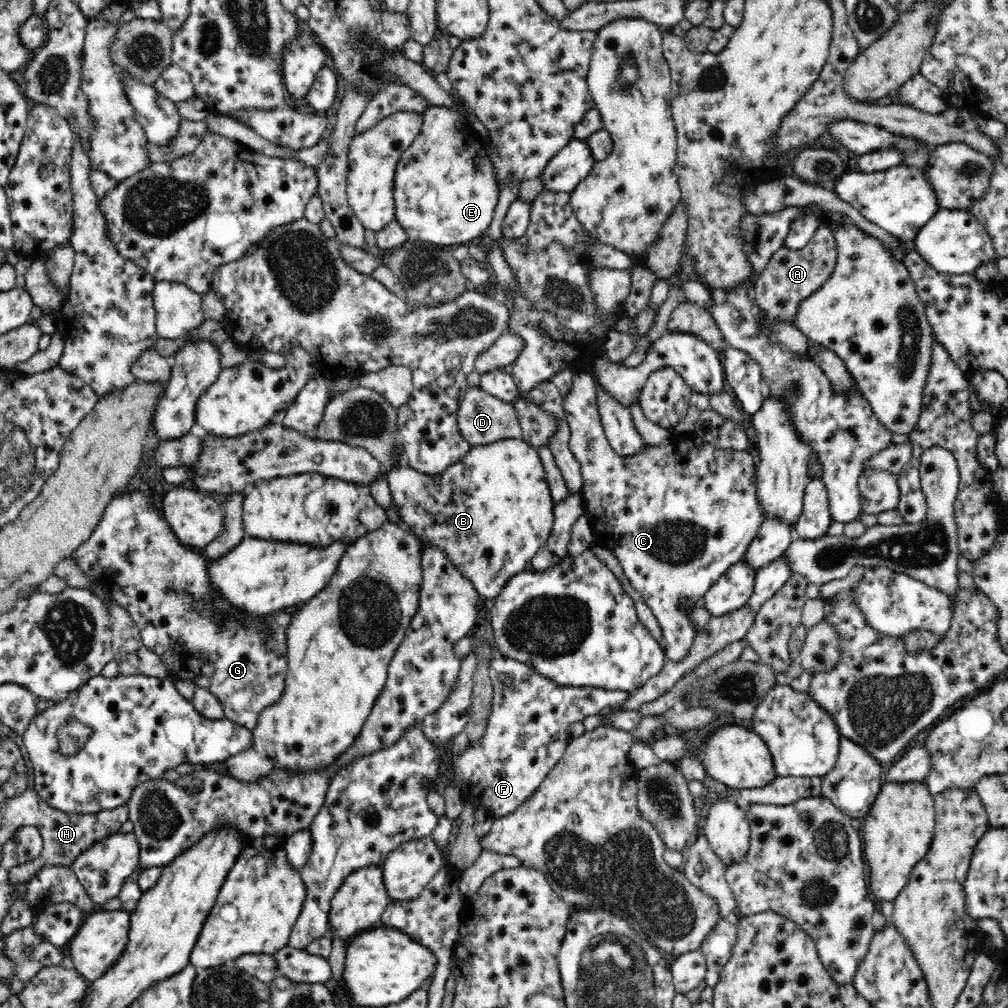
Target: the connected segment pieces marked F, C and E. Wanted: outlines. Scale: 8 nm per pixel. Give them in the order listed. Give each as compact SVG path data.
M502 656L490 662L489 673L493 686L492 707L486 723L484 736L476 744L470 743L463 755L457 760L457 773L461 789L467 803L484 806L490 809L495 818L509 815L524 804L562 758L565 748L570 742L568 726L574 722L582 722L587 716L600 714L606 708L622 708L631 698L628 691L608 691L603 688L568 687L558 685L534 669Z
M584 370L583 372L576 372L572 376L572 382L568 387L570 394L566 396L564 400L564 410L566 411L566 417L568 417L569 428L571 429L570 447L576 459L582 466L582 492L578 492L581 496L587 498L588 512L586 516L591 518L593 527L593 540L597 546L606 546L606 548L612 549L614 555L620 560L622 568L626 577L630 579L636 591L640 592L648 606L654 611L654 615L658 619L662 632L664 635L663 645L667 660L672 662L682 662L688 654L690 654L690 648L694 644L695 633L690 626L689 618L685 610L680 607L680 602L697 602L702 600L703 596L710 590L710 587L714 584L718 577L722 576L722 573L727 572L730 566L741 562L746 556L746 550L750 546L750 543L756 538L760 526L767 519L766 511L764 511L764 505L761 504L760 498L758 498L758 488L756 480L757 471L757 459L755 453L751 452L738 452L732 450L721 450L715 448L713 444L704 441L699 433L683 433L681 436L676 435L670 438L668 441L662 442L658 445L651 445L644 452L640 452L637 456L620 457L618 454L612 451L610 444L605 436L604 426L600 421L600 415L596 408L596 379L592 378L589 373Z
M434 105L423 114L420 134L408 150L404 150L394 176L394 206L397 222L408 233L411 242L468 245L486 234L498 206L500 179L490 161L487 138L472 128L471 123L454 108Z

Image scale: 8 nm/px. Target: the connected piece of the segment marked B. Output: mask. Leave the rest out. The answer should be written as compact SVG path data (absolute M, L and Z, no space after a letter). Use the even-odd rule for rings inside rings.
M510 438L488 444L487 446L472 447L462 460L457 464L446 468L446 472L444 472L443 475L444 478L442 478L442 474L432 475L432 480L430 480L428 486L426 486L426 474L422 474L408 466L396 468L396 470L388 472L388 483L392 492L393 501L398 505L398 513L402 515L404 524L412 527L412 534L418 535L417 540L419 544L430 541L430 543L440 546L440 549L444 550L446 555L462 570L462 573L466 575L466 578L472 581L472 584L476 587L479 595L495 599L505 587L505 584L509 581L511 576L529 569L530 560L544 548L546 540L548 540L550 534L552 534L555 503L550 493L548 480L546 479L546 468L544 468L544 464L534 446L531 446L526 440ZM442 486L450 486L452 496L456 496L458 500L442 500Z

